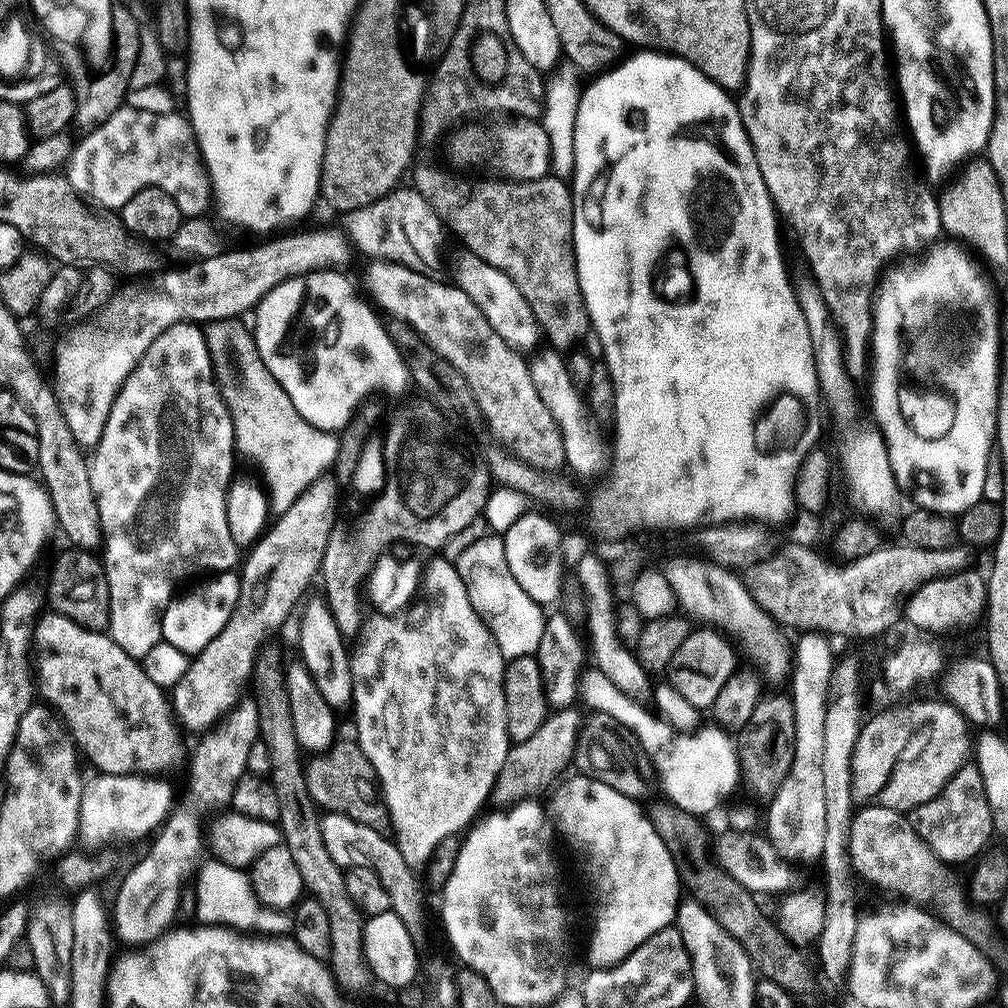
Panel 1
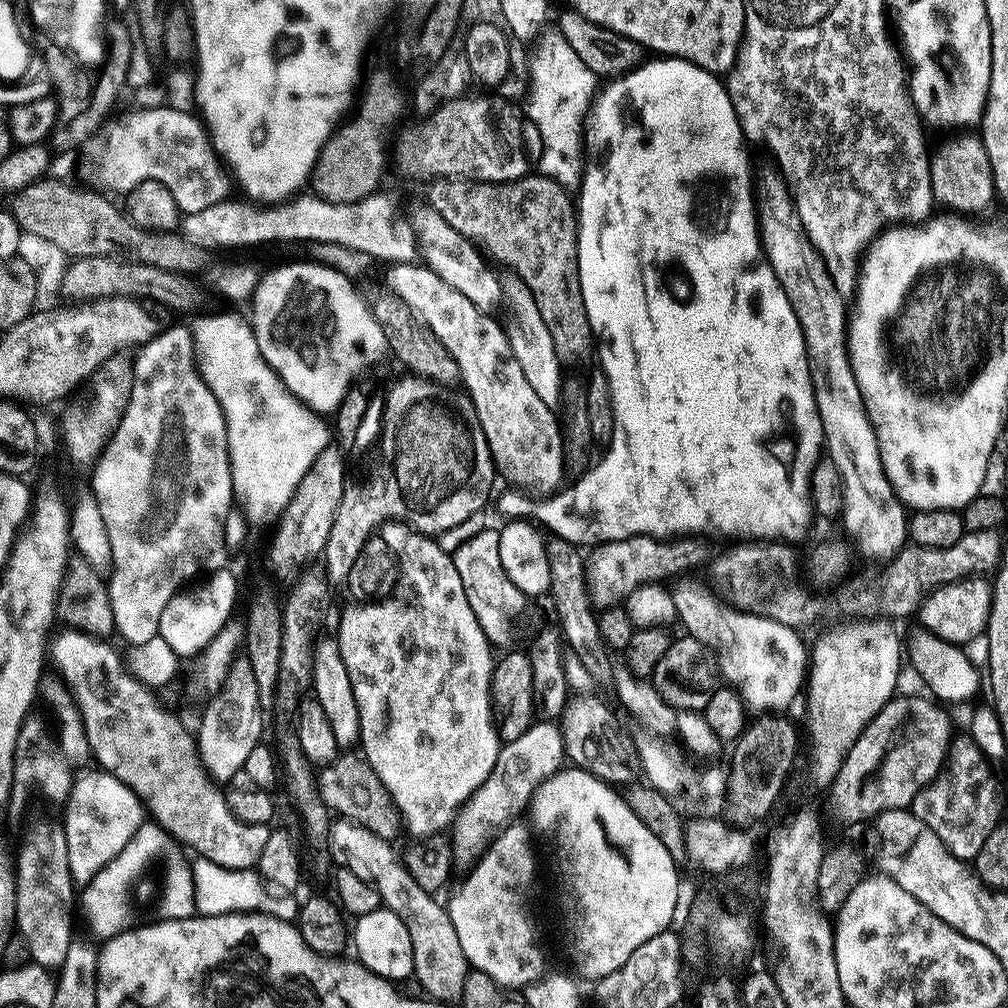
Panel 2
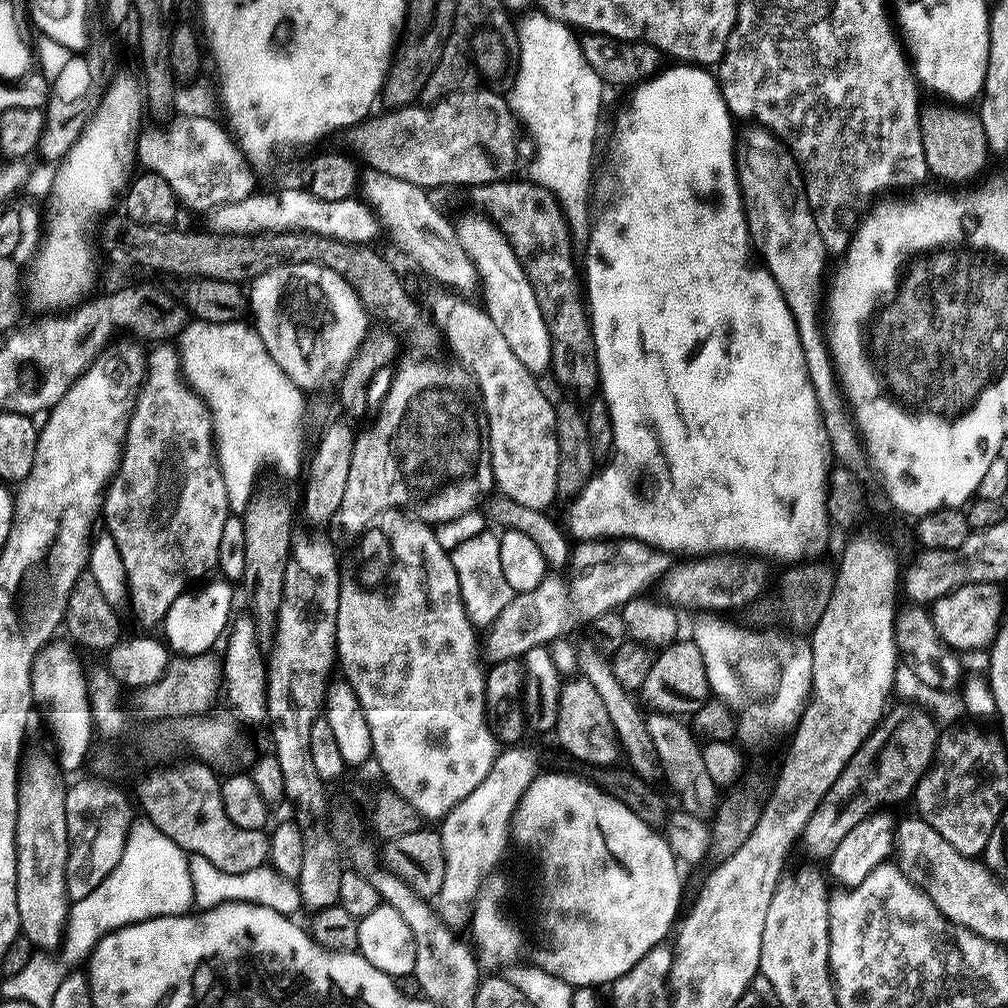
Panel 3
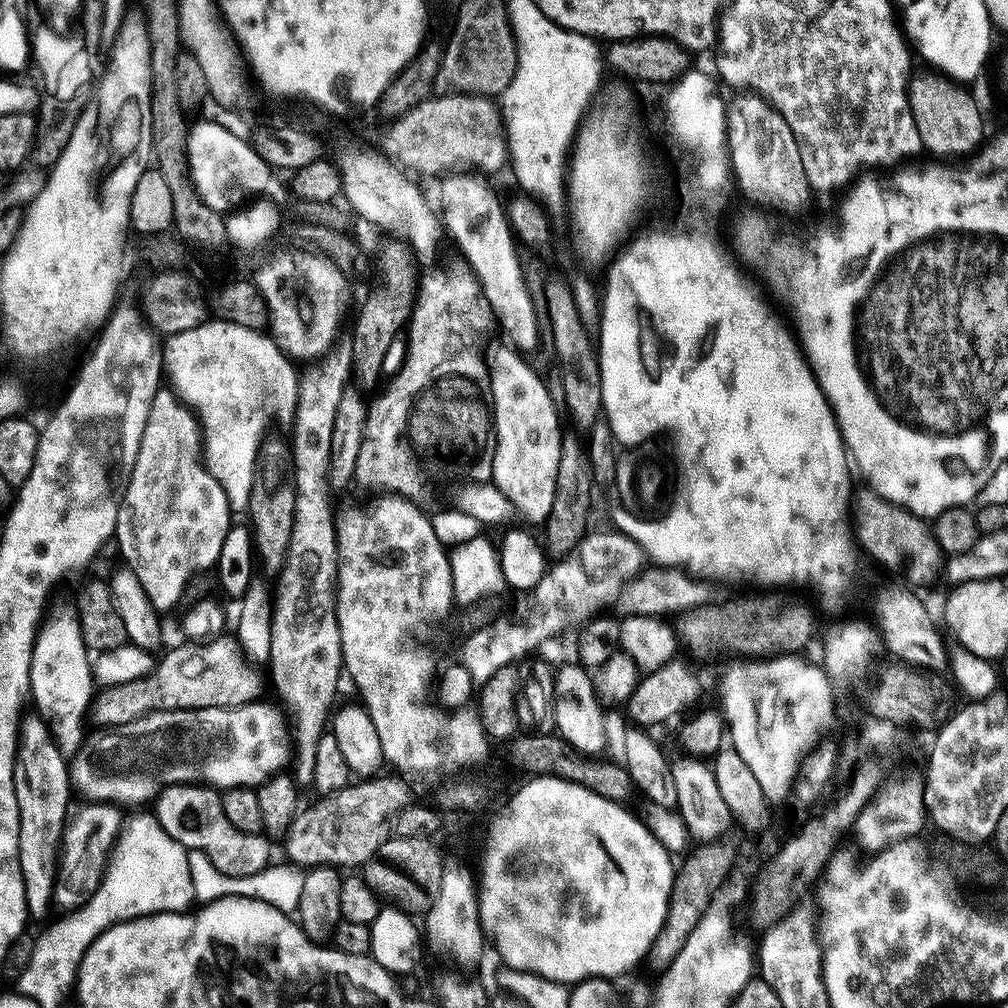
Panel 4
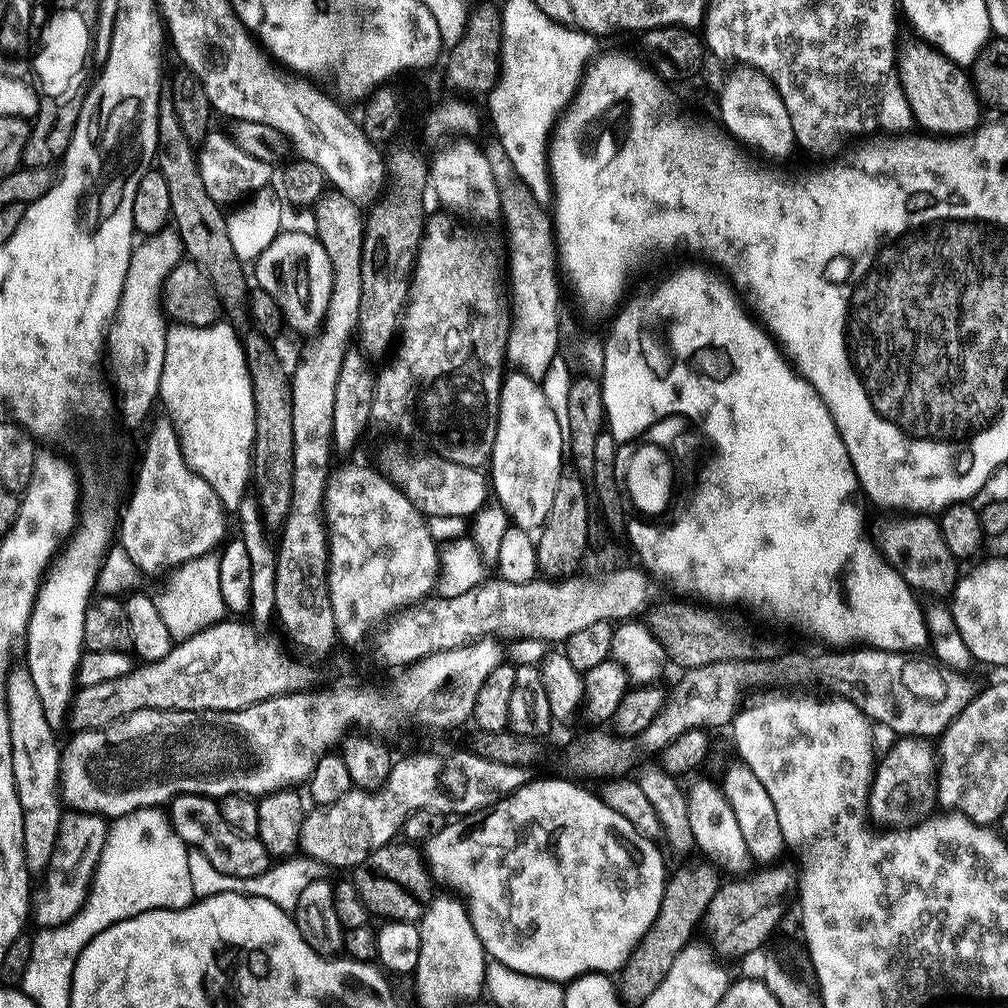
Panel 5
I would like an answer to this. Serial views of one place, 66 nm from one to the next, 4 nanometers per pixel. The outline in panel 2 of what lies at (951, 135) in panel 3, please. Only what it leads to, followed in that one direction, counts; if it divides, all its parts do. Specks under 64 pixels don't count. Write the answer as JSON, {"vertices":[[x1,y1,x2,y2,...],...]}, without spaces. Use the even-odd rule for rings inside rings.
{"vertices":[[979,135,956,136,946,141,936,153,931,153,928,166,932,179,932,199,937,205,946,204,952,208,950,210,965,214,978,212,994,200,990,158]]}

